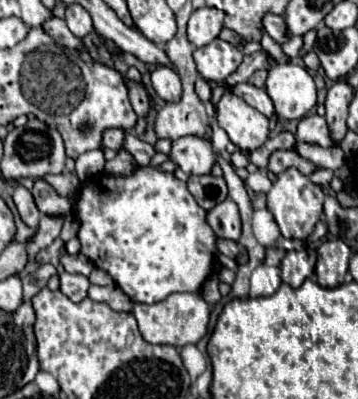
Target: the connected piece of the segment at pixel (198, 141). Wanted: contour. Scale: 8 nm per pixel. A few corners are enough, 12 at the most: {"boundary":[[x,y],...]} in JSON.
{"boundary":[[209,139],[173,141],[171,159],[189,175],[209,175],[217,153]]}

